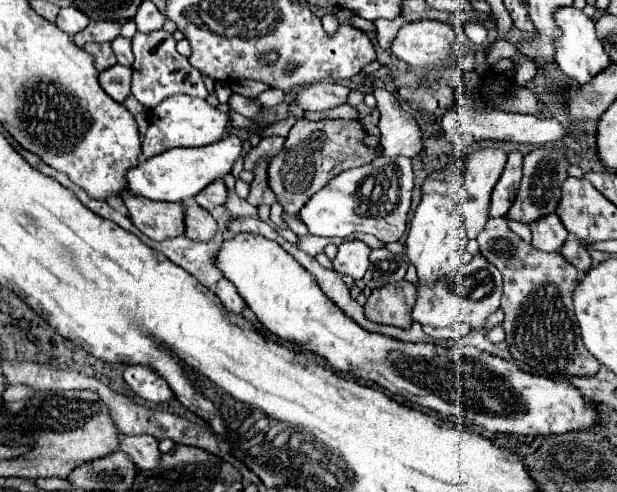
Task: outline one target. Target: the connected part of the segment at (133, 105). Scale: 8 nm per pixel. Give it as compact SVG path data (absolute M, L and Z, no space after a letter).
M129 95L125 101L123 101L123 105L131 111L131 115L135 117L135 121L137 121L137 125L139 125L139 131L141 133L145 133L145 129L147 129L147 125L149 125L149 111L141 105L141 103L137 103L137 99L133 99L133 95Z

